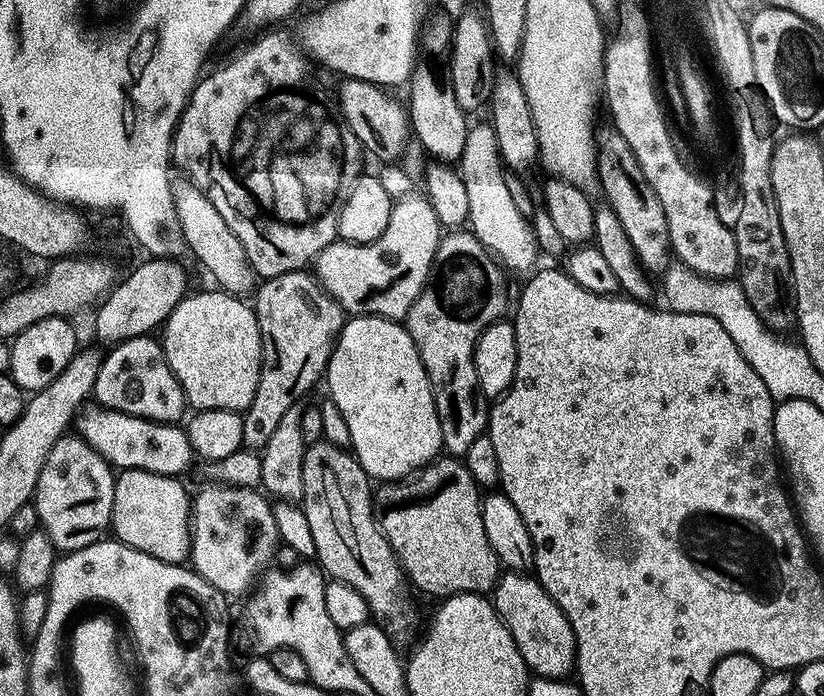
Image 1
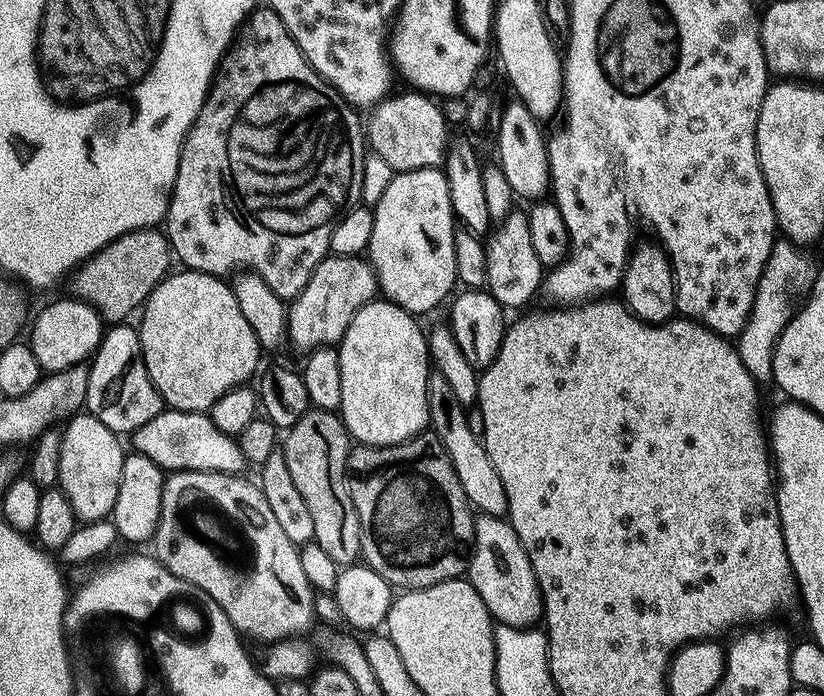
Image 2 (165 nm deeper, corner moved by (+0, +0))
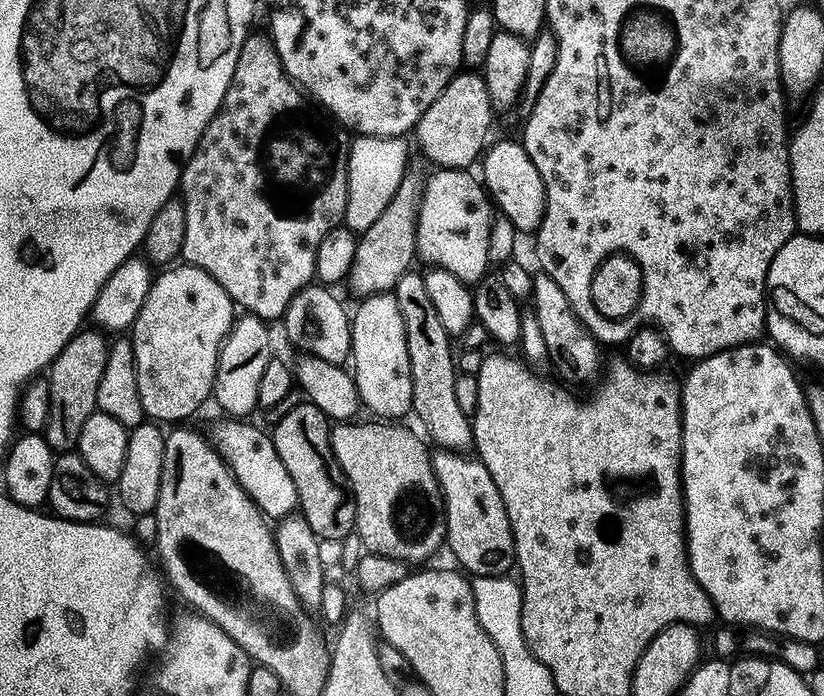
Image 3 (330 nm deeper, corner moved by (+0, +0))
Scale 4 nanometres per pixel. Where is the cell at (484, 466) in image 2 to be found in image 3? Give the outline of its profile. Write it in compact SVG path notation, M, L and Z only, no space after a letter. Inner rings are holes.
M416 270L405 272L396 283L392 295L398 302L403 328L406 330L406 346L411 368L411 409L413 413L416 412L429 436L437 443L437 447L447 451L465 451L474 441L471 419L462 413L455 399L454 382L458 370L450 346L452 338L431 305L423 275L419 271L416 273Z

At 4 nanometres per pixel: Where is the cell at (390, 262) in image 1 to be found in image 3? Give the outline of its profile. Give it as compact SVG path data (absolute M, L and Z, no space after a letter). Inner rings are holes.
M438 168L425 179L416 220L416 252L428 266L446 269L472 286L487 273L487 250L494 210L483 183L467 169Z

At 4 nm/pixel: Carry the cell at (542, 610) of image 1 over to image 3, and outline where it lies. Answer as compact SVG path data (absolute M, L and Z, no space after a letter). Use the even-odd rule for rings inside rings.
M436 450L431 453L432 469L442 497L446 548L456 555L459 567L465 573L473 577L502 576L511 573L516 563L510 518L490 470L486 470L479 458L469 456L463 451Z

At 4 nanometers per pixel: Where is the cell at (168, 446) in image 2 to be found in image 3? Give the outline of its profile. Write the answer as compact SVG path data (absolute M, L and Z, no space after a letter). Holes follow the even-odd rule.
M224 418L221 424L213 426L210 440L224 463L232 469L232 477L239 482L240 488L251 498L252 503L269 521L277 522L297 511L294 482L290 474L286 474L286 466L282 466L278 450L274 450L271 435L263 427L255 428L248 423L252 422L244 418Z

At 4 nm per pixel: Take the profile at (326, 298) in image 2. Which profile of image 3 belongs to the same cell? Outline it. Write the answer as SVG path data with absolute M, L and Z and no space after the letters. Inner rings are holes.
M416 166L409 167L402 182L398 182L398 190L394 190L394 198L390 198L386 210L382 210L382 218L357 239L354 262L346 277L346 285L356 298L391 293L400 276L413 267L412 260L417 257L416 220L425 179L425 173L420 173Z

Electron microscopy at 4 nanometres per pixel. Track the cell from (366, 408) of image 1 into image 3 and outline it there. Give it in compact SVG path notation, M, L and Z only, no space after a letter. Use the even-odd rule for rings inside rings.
M380 292L377 296L365 296L359 301L360 304L350 316L350 323L352 326L352 350L350 353L350 371L356 382L356 393L360 396L360 403L366 409L369 408L373 412L373 417L376 418L400 418L404 411L408 412L412 407L412 392L411 392L411 368L410 368L410 357L407 353L406 346L406 330L403 328L402 315L400 315L398 310L398 302L392 294L386 292Z

